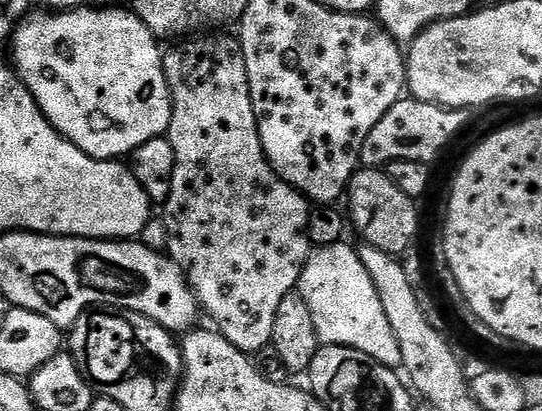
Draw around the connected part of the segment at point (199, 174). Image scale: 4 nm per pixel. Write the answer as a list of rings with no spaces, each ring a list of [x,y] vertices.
[[[211,32],[206,36],[191,36],[186,40],[179,40],[175,46],[163,55],[163,71],[167,87],[171,93],[171,123],[167,129],[166,137],[173,148],[173,180],[169,188],[167,201],[162,203],[161,219],[164,228],[167,230],[166,253],[172,262],[179,267],[183,278],[186,279],[191,293],[199,309],[208,318],[210,325],[219,333],[222,338],[229,340],[233,348],[241,353],[254,356],[259,350],[268,349],[273,336],[273,319],[277,316],[277,308],[281,300],[285,300],[287,294],[292,293],[299,285],[299,278],[303,275],[303,269],[311,256],[313,245],[307,238],[307,221],[310,218],[308,199],[297,192],[269,164],[265,152],[261,148],[261,136],[257,132],[257,116],[253,112],[253,100],[249,96],[249,76],[245,72],[245,52],[241,48],[238,37],[231,38],[227,32]]]

